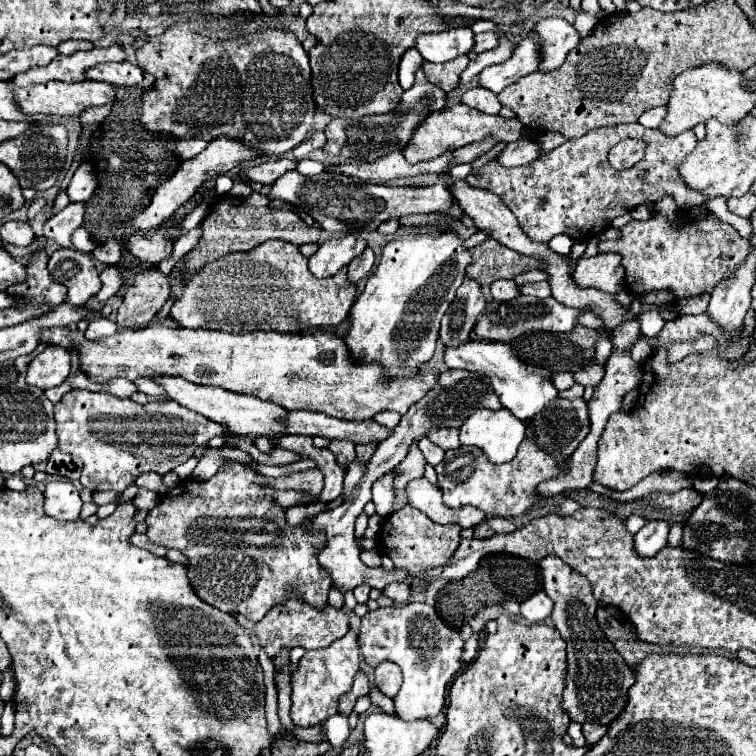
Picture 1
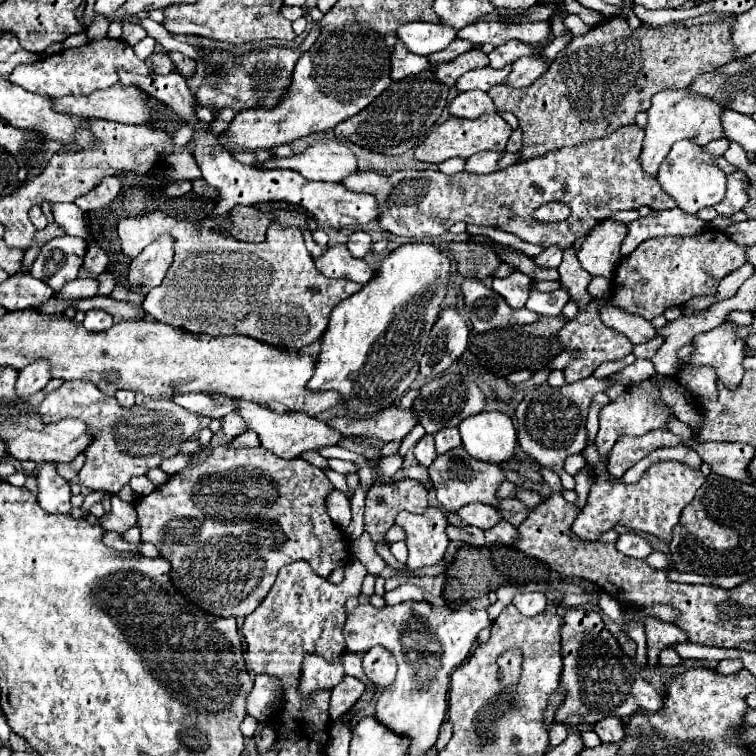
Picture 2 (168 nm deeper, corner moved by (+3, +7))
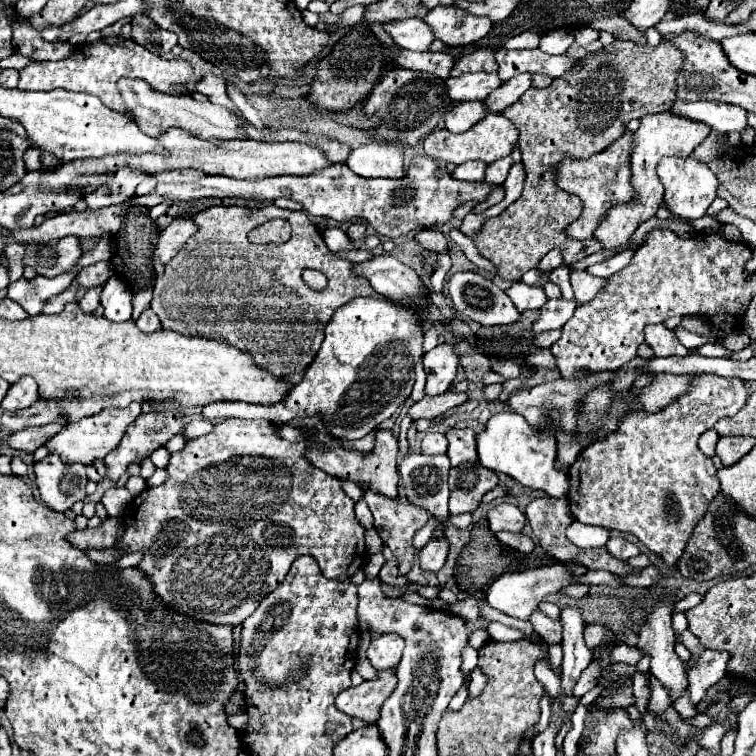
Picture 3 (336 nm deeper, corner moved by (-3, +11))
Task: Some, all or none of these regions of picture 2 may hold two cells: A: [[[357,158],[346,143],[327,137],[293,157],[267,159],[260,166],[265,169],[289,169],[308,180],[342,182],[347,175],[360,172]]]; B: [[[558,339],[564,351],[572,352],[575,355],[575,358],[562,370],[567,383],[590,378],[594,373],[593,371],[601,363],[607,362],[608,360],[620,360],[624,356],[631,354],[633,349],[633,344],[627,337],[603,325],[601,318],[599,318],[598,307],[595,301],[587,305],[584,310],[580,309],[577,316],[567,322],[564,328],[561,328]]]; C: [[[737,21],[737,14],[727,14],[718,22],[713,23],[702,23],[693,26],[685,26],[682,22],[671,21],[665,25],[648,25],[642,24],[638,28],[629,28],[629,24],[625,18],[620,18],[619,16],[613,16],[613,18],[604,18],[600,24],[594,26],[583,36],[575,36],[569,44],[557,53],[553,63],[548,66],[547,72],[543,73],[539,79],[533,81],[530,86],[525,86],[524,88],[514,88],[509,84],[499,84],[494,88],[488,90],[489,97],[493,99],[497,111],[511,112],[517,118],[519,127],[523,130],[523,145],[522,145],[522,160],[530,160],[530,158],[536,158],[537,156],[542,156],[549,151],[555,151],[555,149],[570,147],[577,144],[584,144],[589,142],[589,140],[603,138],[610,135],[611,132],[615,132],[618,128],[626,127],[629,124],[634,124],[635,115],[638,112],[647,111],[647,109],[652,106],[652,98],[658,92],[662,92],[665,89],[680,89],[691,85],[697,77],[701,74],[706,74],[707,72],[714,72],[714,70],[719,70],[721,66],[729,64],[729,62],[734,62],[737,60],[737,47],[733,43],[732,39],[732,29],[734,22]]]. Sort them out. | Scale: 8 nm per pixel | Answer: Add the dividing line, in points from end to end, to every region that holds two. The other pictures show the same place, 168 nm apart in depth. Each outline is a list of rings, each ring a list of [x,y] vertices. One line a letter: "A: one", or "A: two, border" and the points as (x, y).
A: one
B: one
C: one

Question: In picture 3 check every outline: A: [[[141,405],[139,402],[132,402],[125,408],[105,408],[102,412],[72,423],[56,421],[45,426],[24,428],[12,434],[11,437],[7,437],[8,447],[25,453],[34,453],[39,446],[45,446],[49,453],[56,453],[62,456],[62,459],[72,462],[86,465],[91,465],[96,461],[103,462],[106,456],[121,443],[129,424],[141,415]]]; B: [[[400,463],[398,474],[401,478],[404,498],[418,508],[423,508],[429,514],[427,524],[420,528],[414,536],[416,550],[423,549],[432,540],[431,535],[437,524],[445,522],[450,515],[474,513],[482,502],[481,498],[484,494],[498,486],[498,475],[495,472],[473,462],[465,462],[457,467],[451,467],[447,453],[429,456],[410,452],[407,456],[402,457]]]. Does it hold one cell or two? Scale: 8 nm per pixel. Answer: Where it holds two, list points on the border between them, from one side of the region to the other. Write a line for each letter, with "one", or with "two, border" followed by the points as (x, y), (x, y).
A: two, border (67, 422), (64, 428), (55, 433), (43, 445)
B: two, border (452, 467), (447, 478), (449, 490), (447, 509), (450, 514)

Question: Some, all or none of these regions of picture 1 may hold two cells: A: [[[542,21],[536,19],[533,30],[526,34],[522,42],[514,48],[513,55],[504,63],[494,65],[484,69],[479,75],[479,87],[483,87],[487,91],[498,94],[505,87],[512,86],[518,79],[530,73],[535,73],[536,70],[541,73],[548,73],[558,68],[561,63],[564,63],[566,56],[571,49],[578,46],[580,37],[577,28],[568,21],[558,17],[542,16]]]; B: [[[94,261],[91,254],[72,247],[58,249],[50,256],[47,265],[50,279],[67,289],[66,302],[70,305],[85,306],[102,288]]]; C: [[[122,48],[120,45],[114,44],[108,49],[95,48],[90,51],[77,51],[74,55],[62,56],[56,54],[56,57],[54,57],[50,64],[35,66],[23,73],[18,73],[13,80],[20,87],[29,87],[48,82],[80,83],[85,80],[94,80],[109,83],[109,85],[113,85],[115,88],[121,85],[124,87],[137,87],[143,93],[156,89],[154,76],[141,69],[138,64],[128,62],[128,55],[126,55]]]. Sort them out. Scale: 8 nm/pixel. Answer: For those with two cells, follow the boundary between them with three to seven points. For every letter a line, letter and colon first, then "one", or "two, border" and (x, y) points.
A: two, border (533, 30), (536, 35), (539, 53), (537, 69)
B: one
C: two, border (127, 62), (108, 61), (94, 65), (86, 73), (87, 79)

